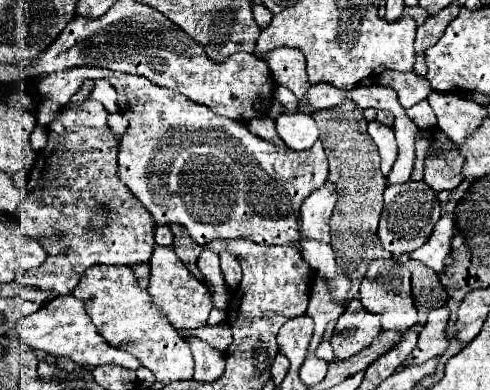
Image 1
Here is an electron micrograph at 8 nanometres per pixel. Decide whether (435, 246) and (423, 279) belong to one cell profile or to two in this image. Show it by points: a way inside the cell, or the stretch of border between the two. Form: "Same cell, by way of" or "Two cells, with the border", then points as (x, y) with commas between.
Two cells, with the border (406, 258), (421, 261), (422, 263), (424, 263), (424, 265), (427, 265), (428, 267), (430, 267), (430, 269), (433, 269), (438, 274)

